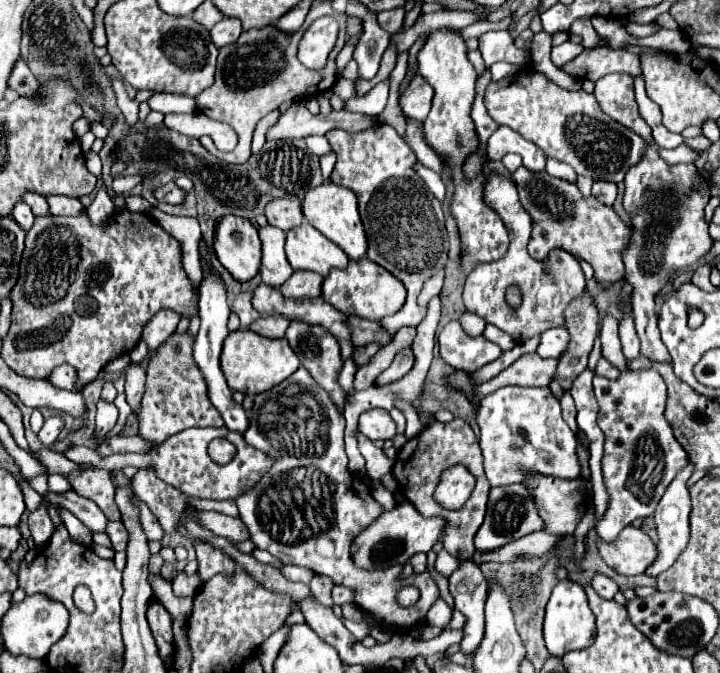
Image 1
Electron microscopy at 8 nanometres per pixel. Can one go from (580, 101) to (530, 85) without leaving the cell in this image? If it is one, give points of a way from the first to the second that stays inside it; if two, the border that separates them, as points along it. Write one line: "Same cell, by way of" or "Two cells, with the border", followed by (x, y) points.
Same cell, by way of (552, 97)

